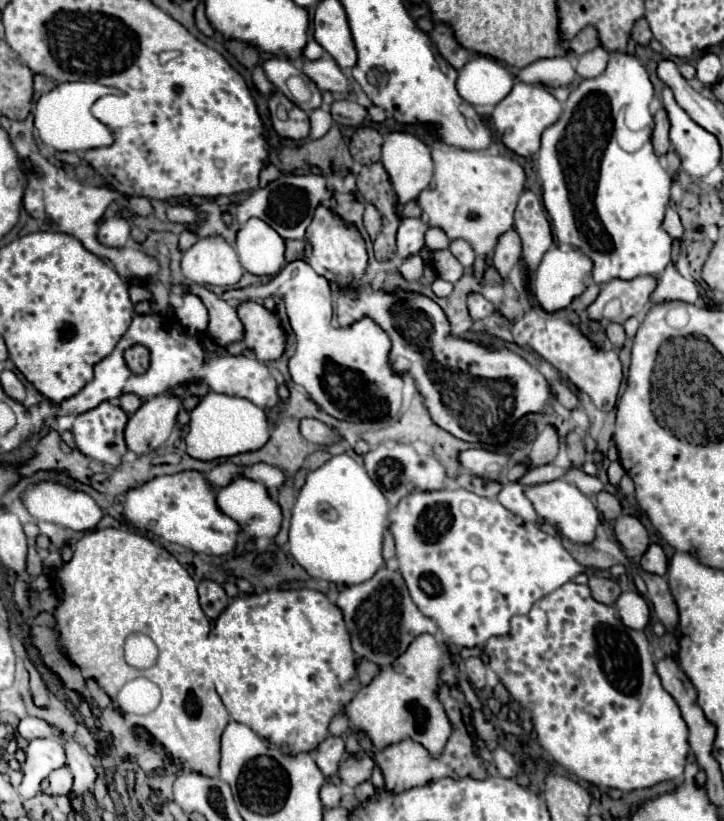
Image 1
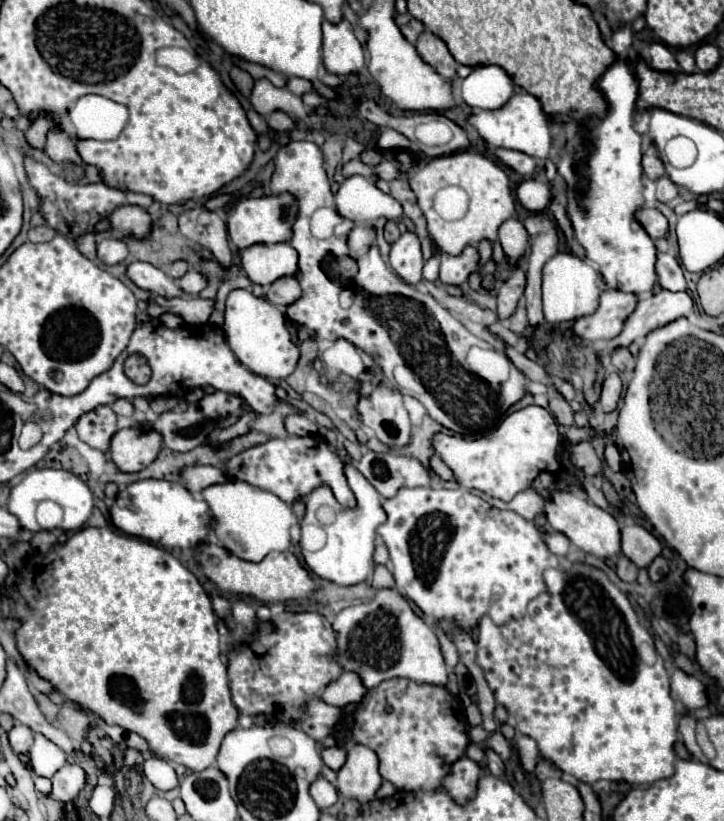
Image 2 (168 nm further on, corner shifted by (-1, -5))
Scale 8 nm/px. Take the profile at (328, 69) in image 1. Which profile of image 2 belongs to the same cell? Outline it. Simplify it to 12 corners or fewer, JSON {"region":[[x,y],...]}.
{"region":[[291,77],[287,89],[295,95],[303,95],[313,89],[313,83],[301,77]]}

